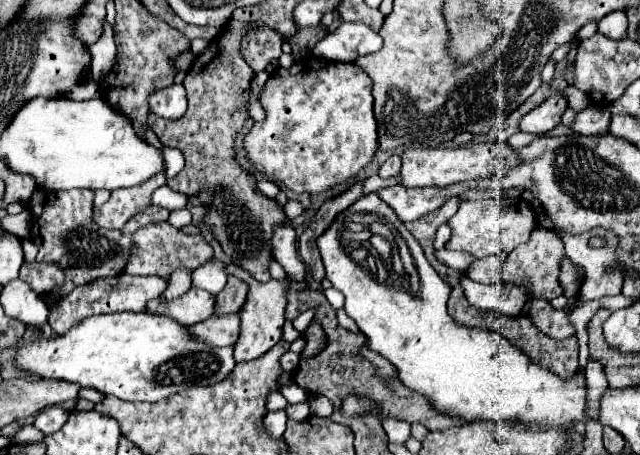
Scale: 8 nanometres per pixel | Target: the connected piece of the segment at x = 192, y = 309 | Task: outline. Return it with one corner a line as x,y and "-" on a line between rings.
191,287
185,295
173,301
163,301
161,297
155,297
153,301
149,301
145,311
173,317
173,321
177,321
179,325
193,325
213,317
213,295
203,289

